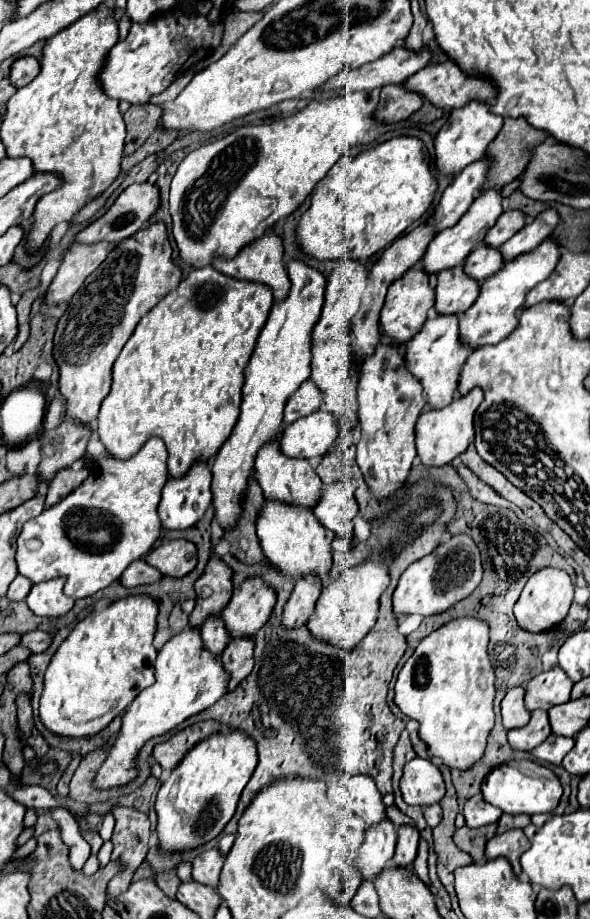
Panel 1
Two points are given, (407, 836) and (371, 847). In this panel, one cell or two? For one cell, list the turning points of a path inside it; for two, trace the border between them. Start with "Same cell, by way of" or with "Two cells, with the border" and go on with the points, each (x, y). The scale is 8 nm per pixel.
Two cells, with the border (391, 867), (392, 856), (394, 856), (397, 842), (397, 829)

